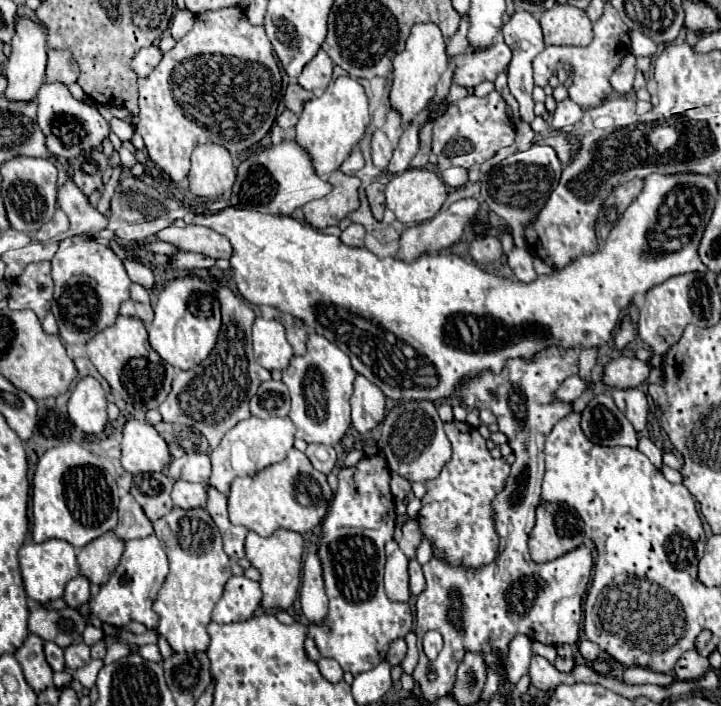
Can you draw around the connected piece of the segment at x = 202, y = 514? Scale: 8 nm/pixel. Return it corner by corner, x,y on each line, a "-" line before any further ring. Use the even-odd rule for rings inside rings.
174,507
168,515
154,523
154,533
170,561
170,573
154,603
154,611
160,617
158,633
168,639
176,653
206,651
210,643
206,627
210,623
212,609
220,601
224,585
232,575
230,557
224,555
220,531
208,511
180,511

